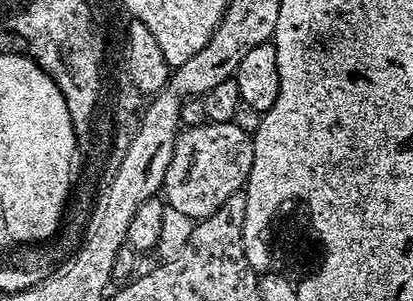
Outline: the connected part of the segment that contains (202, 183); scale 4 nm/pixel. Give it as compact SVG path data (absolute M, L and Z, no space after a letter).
M239 123L203 124L200 128L184 128L176 138L174 158L170 158L170 166L166 170L163 199L167 207L178 214L186 214L194 222L199 222L216 213L218 205L226 202L235 192L241 191L248 183L250 166L254 162L252 149L252 136L244 128L239 128Z

